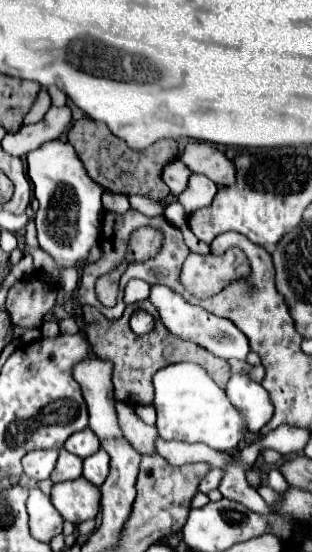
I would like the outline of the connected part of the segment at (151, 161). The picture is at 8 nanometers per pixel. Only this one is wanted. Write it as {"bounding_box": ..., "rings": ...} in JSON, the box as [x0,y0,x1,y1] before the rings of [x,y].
{"bounding_box":[74,120,178,202],"rings":[[[90,120],[90,140],[86,148],[74,148],[78,158],[82,160],[88,176],[98,182],[104,190],[114,192],[114,194],[140,194],[140,196],[148,196],[156,202],[164,202],[170,194],[168,186],[162,182],[162,170],[168,162],[178,158],[178,146],[174,140],[166,138],[166,140],[158,140],[152,146],[148,146],[146,150],[132,150],[126,146],[124,140],[116,138],[108,126],[104,126],[102,122]]]}

